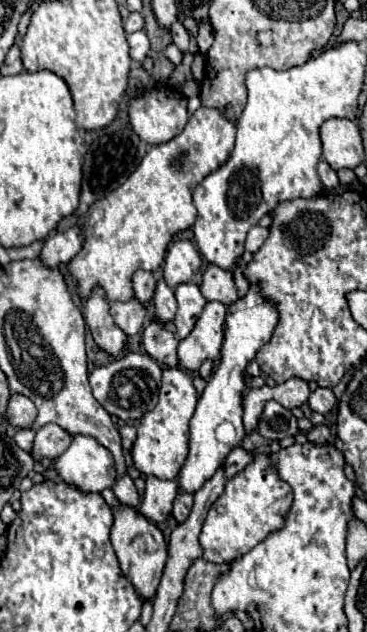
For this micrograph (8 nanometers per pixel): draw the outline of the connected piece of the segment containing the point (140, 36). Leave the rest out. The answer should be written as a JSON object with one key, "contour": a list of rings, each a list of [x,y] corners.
{"contour":[[[139,30],[139,32],[129,34],[127,40],[129,40],[129,46],[131,46],[131,58],[143,62],[147,52],[149,52],[149,38],[147,38],[147,34],[143,30]]]}

